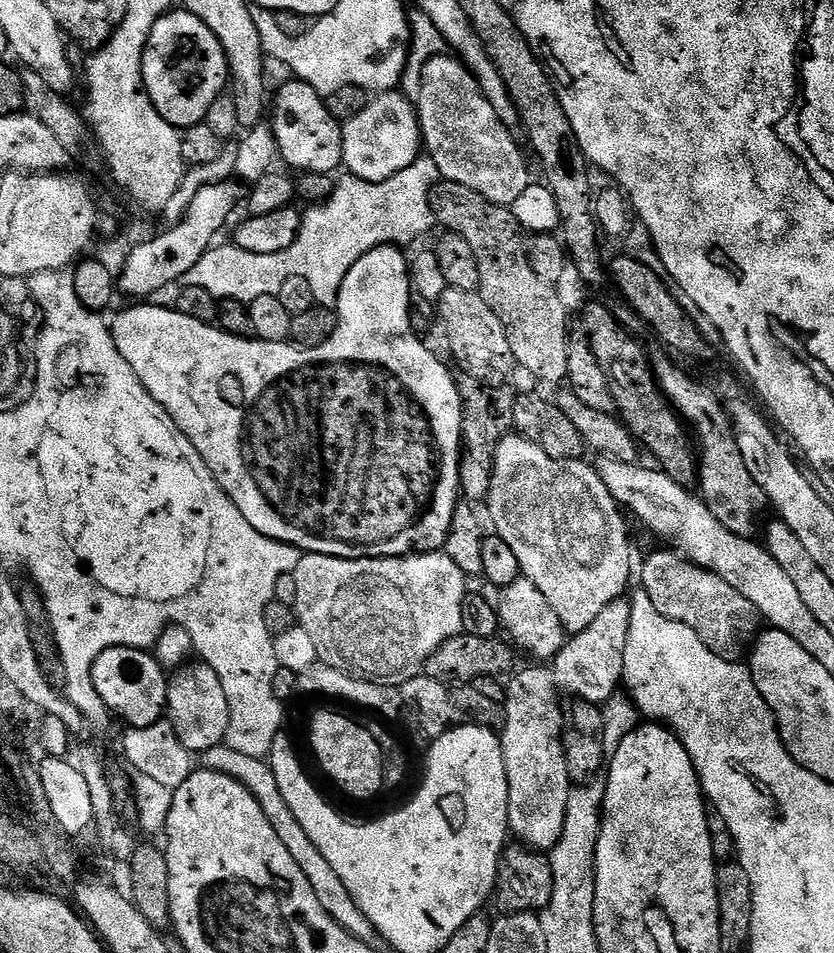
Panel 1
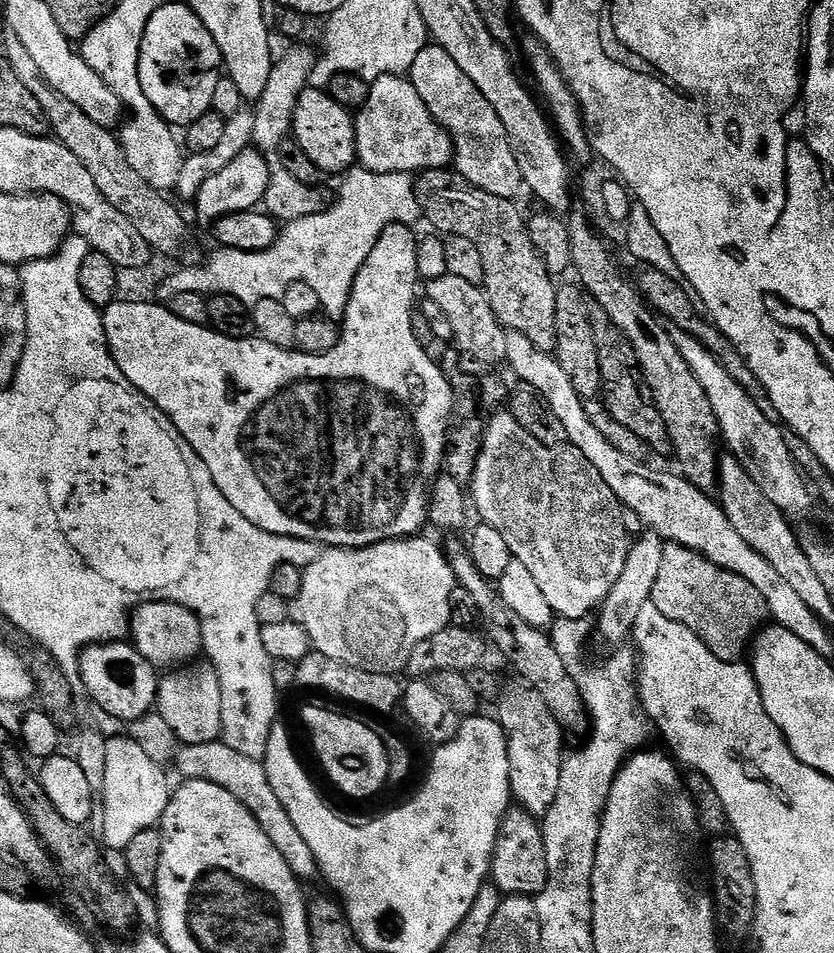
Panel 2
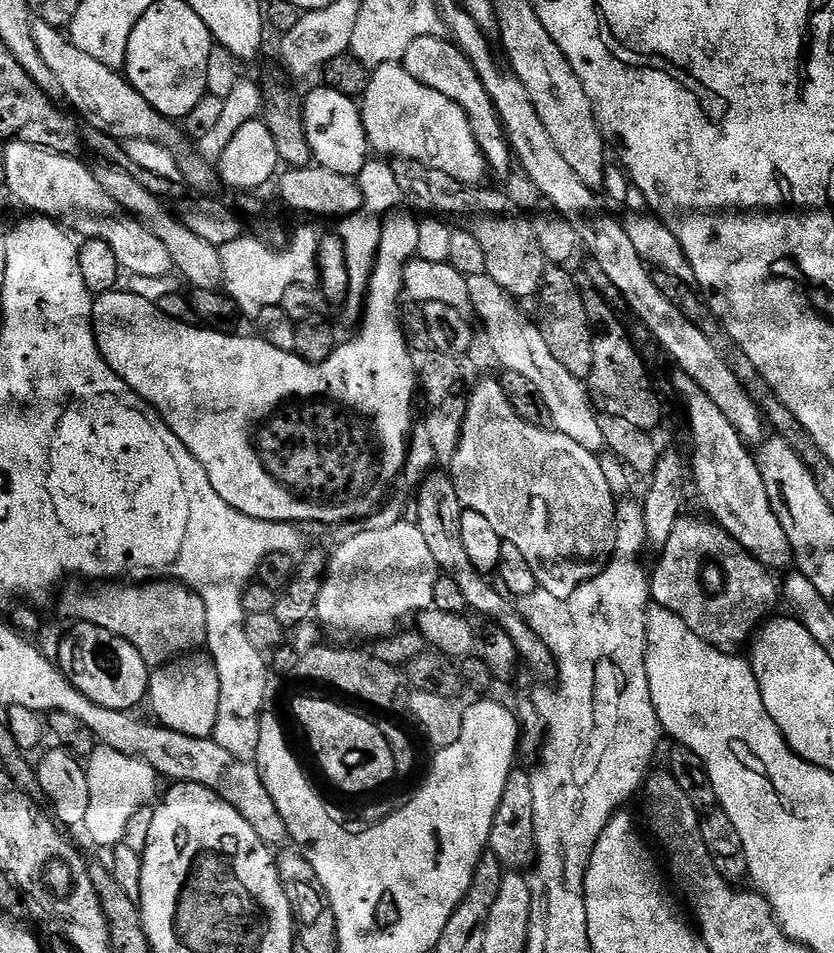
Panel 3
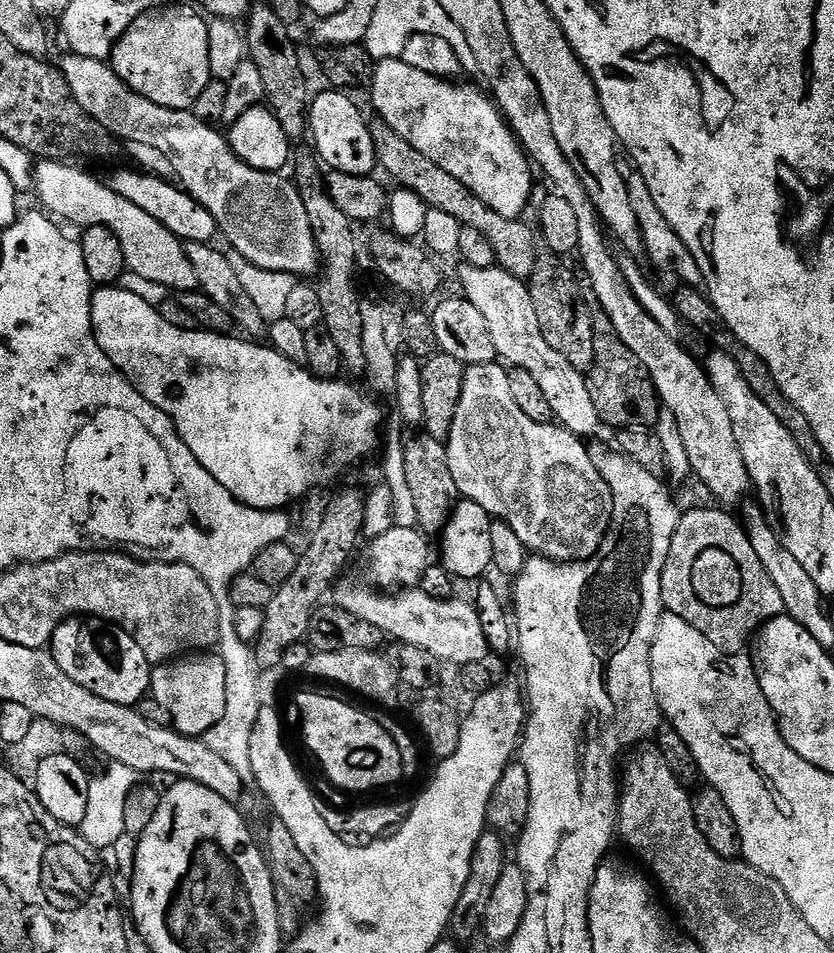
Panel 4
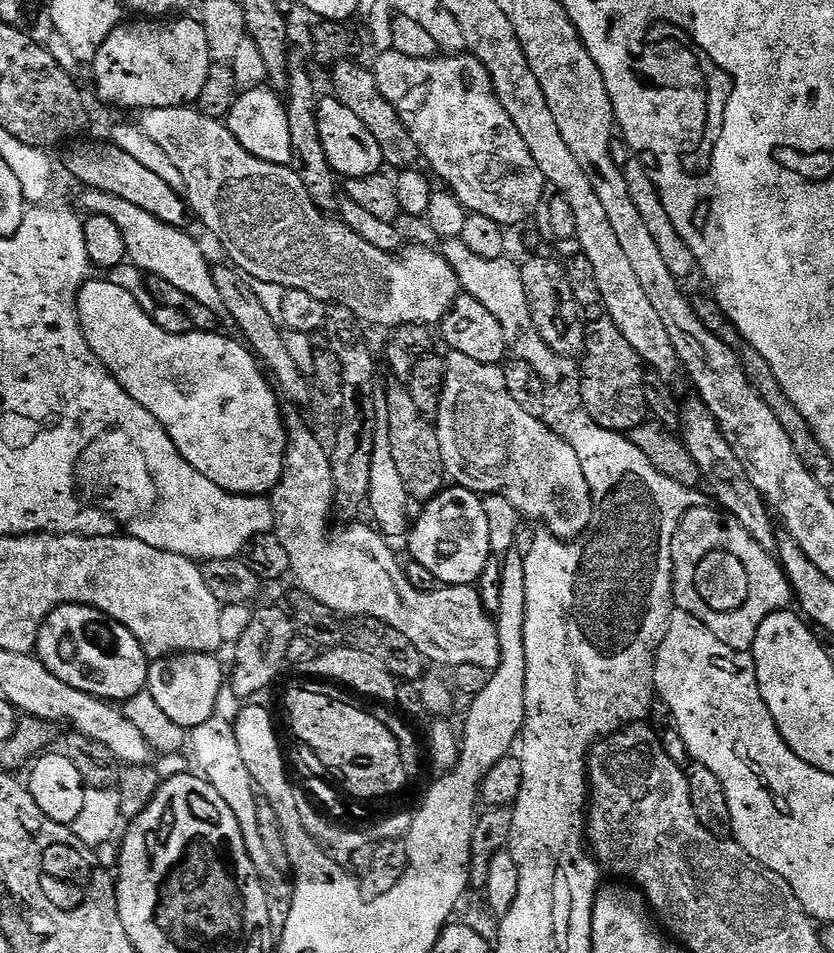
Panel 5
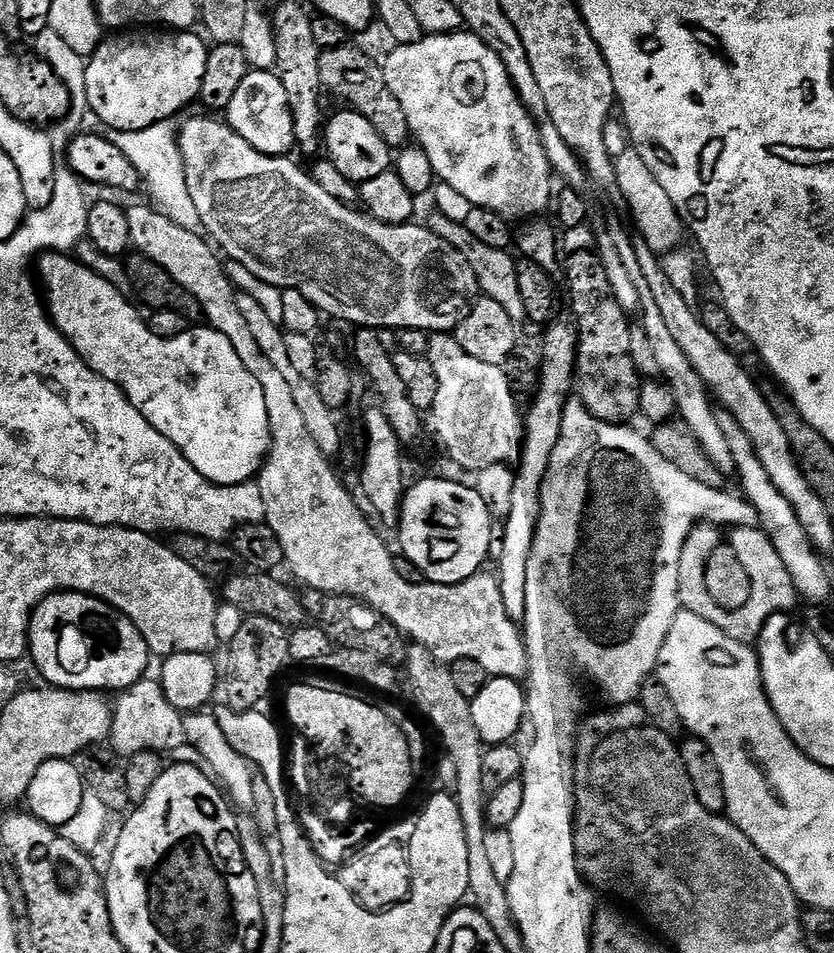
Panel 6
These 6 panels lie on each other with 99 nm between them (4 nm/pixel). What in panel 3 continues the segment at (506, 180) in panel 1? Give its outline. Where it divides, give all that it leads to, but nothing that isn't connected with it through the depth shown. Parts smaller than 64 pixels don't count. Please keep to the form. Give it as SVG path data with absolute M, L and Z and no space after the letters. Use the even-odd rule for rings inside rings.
M427 36L417 38L406 46L403 66L410 78L418 78L422 86L430 86L430 90L438 90L438 94L446 94L450 102L458 102L462 110L470 118L470 126L474 130L474 138L482 150L484 160L489 169L504 176L514 168L514 157L508 147L508 137L504 135L504 126L500 122L500 115L496 112L490 94L486 94L486 86L482 86L482 78L474 70L471 62L462 54L457 44L444 36Z

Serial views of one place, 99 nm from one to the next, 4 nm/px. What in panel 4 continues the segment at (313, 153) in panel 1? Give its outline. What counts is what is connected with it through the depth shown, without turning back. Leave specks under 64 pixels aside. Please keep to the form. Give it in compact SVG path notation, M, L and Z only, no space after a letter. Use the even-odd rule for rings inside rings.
M331 90L320 93L310 100L308 110L308 126L310 140L316 143L314 152L327 167L342 174L358 174L372 176L377 171L374 138L368 129L369 121L364 120L360 108L351 100L344 90Z

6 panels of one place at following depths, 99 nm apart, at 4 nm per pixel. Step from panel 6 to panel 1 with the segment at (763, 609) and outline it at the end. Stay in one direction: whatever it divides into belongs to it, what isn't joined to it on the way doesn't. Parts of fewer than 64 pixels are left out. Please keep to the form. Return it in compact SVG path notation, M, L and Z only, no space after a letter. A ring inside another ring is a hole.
M652 552L638 568L639 583L646 590L654 610L690 626L707 648L722 659L739 661L743 657L740 655L749 651L758 635L756 623L761 623L760 613L750 601L742 598L742 594L738 594L738 590L734 590L734 586L730 586L730 582L722 582L722 578L714 573L672 552Z

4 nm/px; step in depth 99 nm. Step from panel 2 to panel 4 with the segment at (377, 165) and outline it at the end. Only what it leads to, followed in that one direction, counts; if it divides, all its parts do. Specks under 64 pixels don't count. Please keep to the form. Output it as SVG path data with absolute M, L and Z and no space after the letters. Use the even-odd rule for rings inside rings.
M402 59L379 61L375 65L370 85L375 115L384 120L386 126L394 130L394 134L402 134L402 138L406 138L414 150L426 154L430 162L442 166L450 178L458 178L458 182L482 198L490 210L502 214L502 218L507 220L523 217L524 207L532 196L533 165L491 95L484 90L479 92L472 84L456 83L460 82L426 74L426 70L414 70L414 66L406 66Z

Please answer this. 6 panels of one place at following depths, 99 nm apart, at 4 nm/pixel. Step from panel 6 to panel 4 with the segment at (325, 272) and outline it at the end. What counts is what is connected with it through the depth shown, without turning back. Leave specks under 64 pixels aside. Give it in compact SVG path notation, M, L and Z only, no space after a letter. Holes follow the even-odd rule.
M68 54L64 61L58 64L61 74L66 78L78 106L94 118L117 141L125 145L130 142L142 142L142 146L154 146L154 150L162 150L166 158L170 158L170 166L174 166L176 180L184 191L191 194L195 200L202 202L210 214L214 214L214 222L221 237L228 239L231 251L237 256L246 258L254 266L271 272L285 272L297 278L312 278L317 275L321 267L319 248L316 245L314 232L310 228L310 221L306 214L299 191L295 183L287 175L279 172L263 172L254 170L246 162L242 162L232 152L228 145L227 135L217 130L213 125L202 122L190 110L174 110L166 106L158 106L158 102L150 102L150 98L142 98L130 86L118 78L111 63L94 58L86 58L75 54Z

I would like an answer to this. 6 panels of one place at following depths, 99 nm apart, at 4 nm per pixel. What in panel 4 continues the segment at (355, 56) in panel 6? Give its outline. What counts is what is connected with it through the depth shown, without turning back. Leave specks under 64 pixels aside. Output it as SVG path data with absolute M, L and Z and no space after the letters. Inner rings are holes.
M373 119L369 123L368 129L374 138L376 162L382 172L384 168L385 174L390 179L397 180L395 183L399 187L418 194L418 198L422 198L422 202L429 208L446 210L446 214L458 218L458 222L464 227L486 234L486 242L490 242L490 246L494 246L496 263L499 267L505 268L510 274L521 278L531 276L538 255L538 249L536 249L536 244L538 248L538 236L533 229L532 233L523 224L525 222L523 219L507 220L502 218L502 214L490 210L490 206L486 206L486 202L482 202L482 198L474 195L469 188L462 186L462 182L458 182L458 178L450 178L450 174L446 174L446 170L442 170L442 166L430 162L430 158L426 158L426 154L414 150L414 146L410 146L410 142L406 142L406 138L402 138L402 134L394 134L394 130L390 130L390 126L386 126L384 120Z

